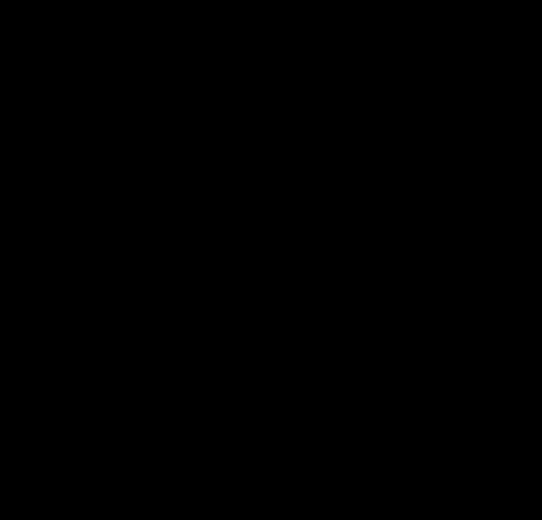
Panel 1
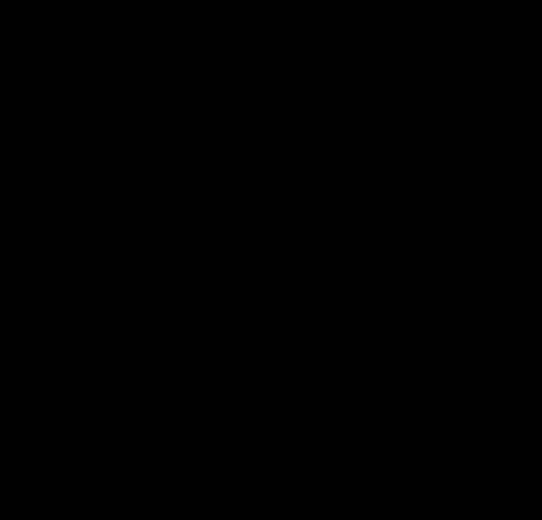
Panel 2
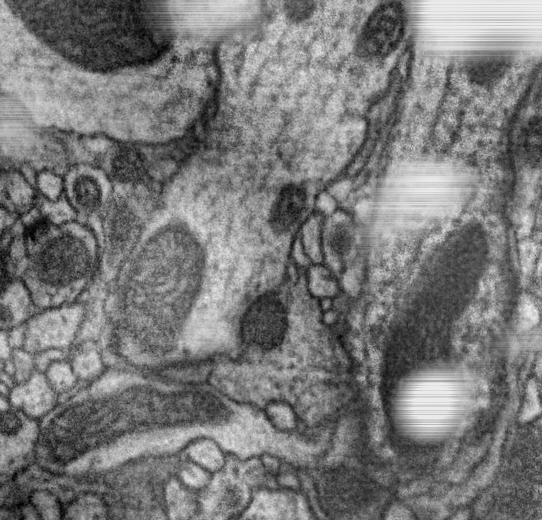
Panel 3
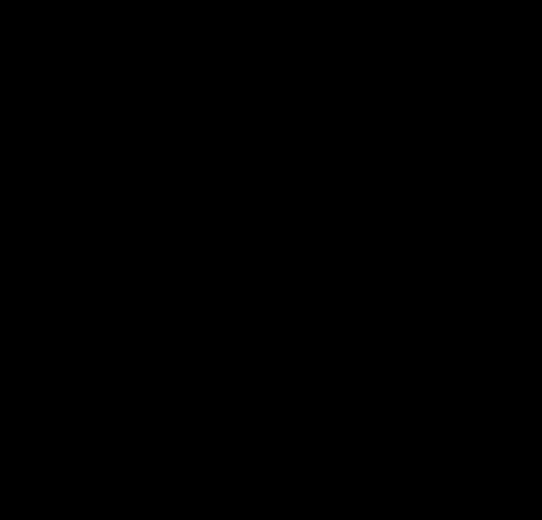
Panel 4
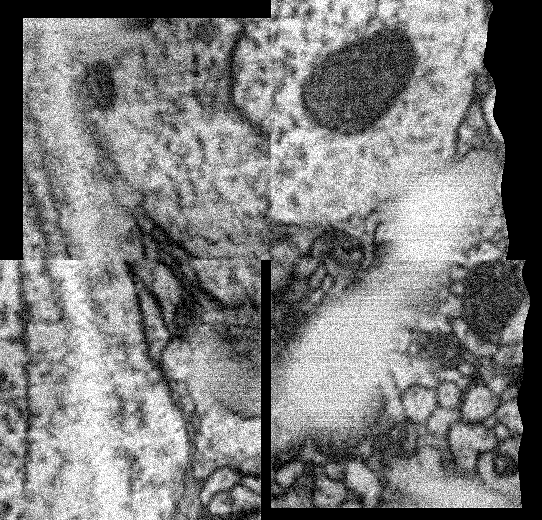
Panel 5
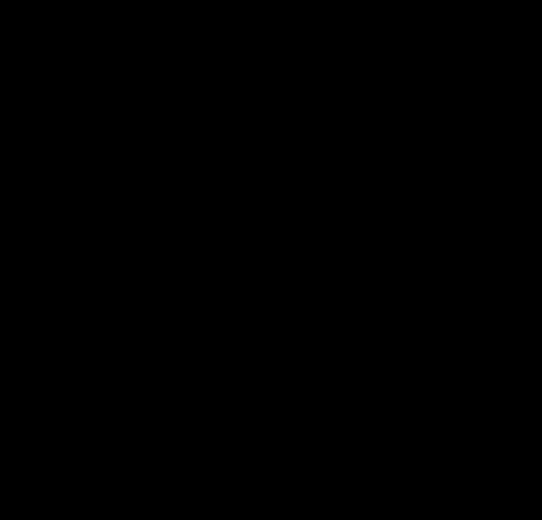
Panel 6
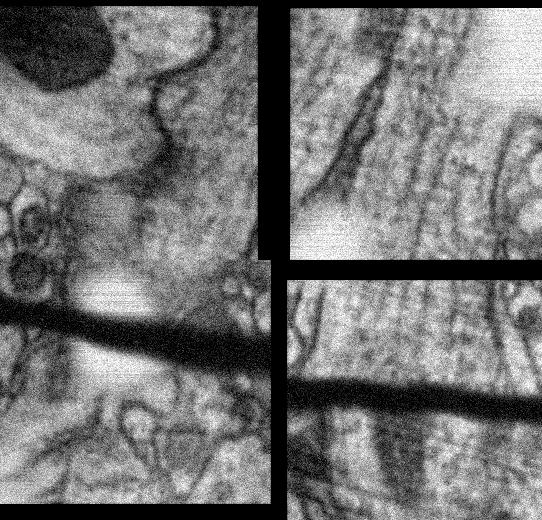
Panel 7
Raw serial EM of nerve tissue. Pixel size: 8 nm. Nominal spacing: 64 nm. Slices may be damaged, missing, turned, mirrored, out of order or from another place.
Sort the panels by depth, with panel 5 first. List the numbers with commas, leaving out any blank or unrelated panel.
5, 7, 3

